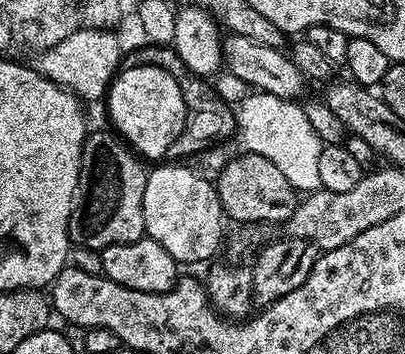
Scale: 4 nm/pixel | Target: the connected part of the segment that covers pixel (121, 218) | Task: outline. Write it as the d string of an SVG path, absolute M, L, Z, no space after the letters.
M106 130L85 135L79 201L69 221L69 241L73 246L100 251L111 244L131 244L146 237L143 224L146 167L141 167L142 159L116 133Z

